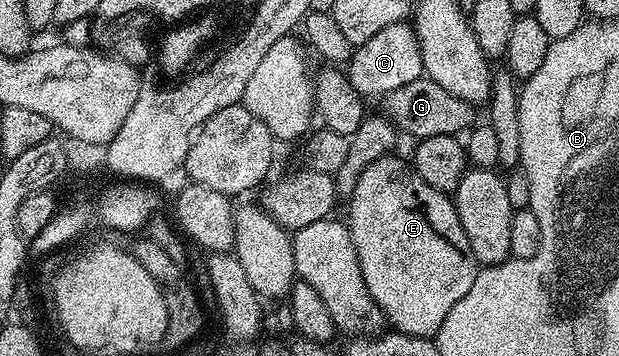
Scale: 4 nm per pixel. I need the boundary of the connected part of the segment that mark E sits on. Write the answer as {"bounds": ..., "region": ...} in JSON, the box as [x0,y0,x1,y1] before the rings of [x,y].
{"bounds":[347,156,478,339],"region":[[[396,156],[374,159],[374,163],[362,171],[350,198],[352,206],[348,209],[347,226],[358,251],[362,279],[366,279],[374,303],[382,307],[387,324],[395,332],[432,339],[442,327],[442,319],[450,315],[450,307],[474,287],[478,262],[472,254],[470,239],[466,239],[466,231],[462,231],[453,198],[430,187],[405,158],[404,162]]]}

